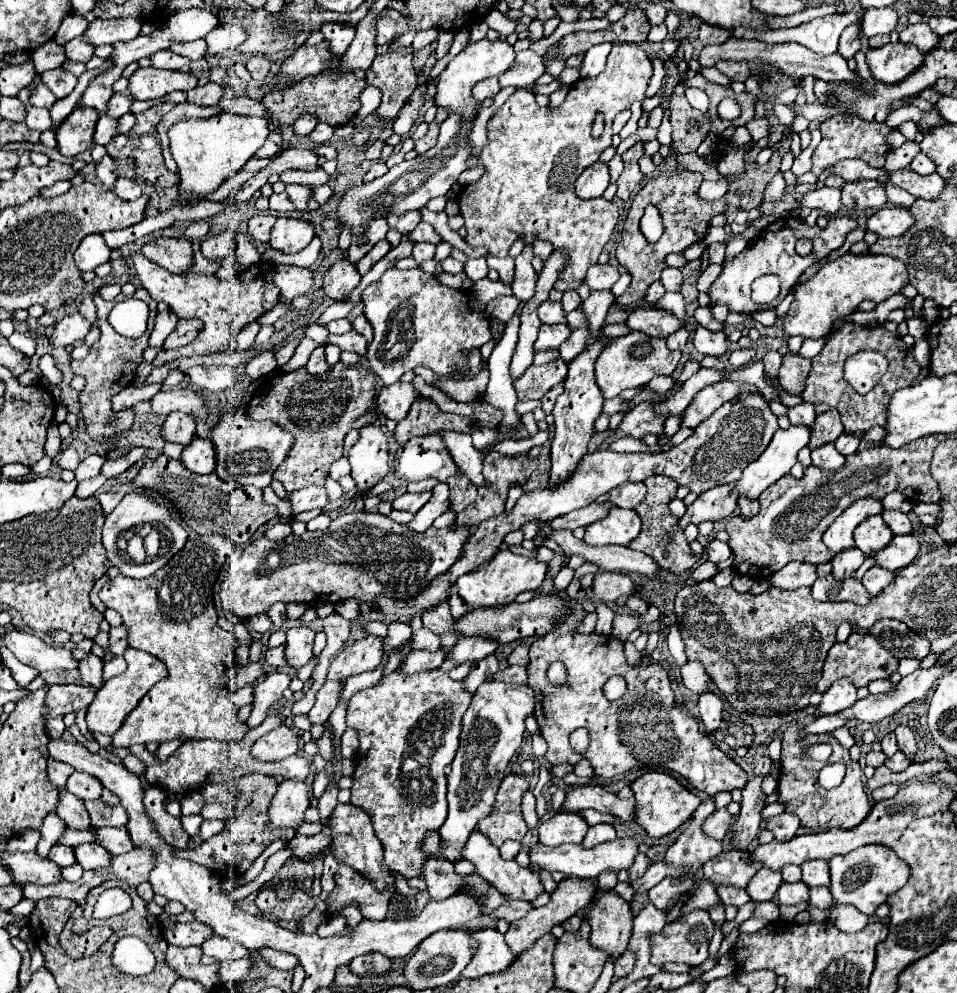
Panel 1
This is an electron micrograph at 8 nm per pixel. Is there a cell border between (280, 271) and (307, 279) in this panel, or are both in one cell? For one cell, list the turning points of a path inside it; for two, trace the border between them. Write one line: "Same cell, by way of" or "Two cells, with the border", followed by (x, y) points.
Same cell, by way of (293, 276)

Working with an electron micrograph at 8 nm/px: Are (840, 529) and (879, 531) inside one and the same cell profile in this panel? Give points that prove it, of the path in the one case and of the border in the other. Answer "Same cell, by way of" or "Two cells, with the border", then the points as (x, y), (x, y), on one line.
Two cells, with the border (855, 547), (854, 531), (856, 531), (856, 529), (861, 525), (861, 522), (863, 522), (863, 520), (869, 519), (871, 516), (881, 515)

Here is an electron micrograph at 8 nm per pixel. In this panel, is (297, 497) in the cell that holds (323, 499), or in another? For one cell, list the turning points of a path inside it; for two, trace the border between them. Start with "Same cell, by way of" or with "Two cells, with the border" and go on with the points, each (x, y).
Same cell, by way of (311, 505), (305, 499)

